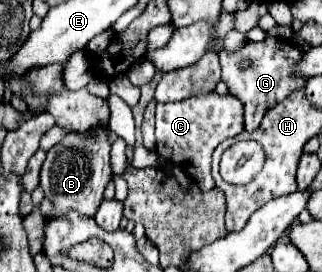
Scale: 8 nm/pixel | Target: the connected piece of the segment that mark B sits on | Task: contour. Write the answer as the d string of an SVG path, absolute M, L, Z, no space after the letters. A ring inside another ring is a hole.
M109 125L97 127L97 131L85 131L89 139L83 139L81 133L67 133L61 143L47 151L47 159L41 167L41 187L45 199L53 203L53 213L47 219L59 219L69 211L79 211L85 217L95 217L97 207L103 201L103 191L111 181L111 163L109 163Z

